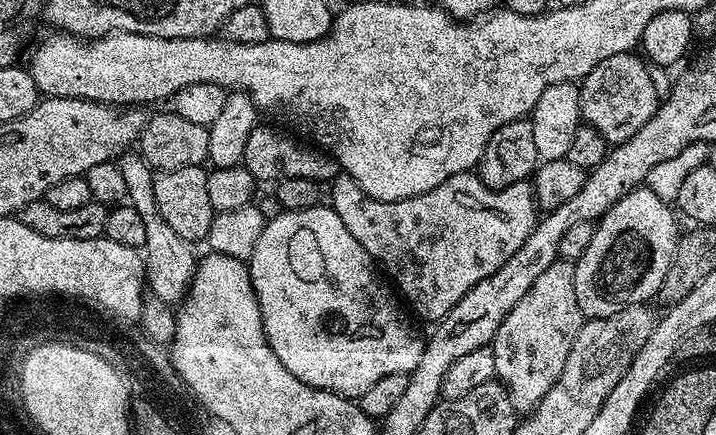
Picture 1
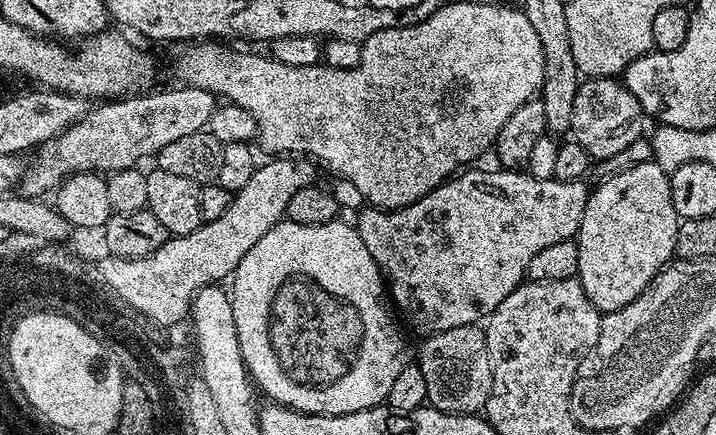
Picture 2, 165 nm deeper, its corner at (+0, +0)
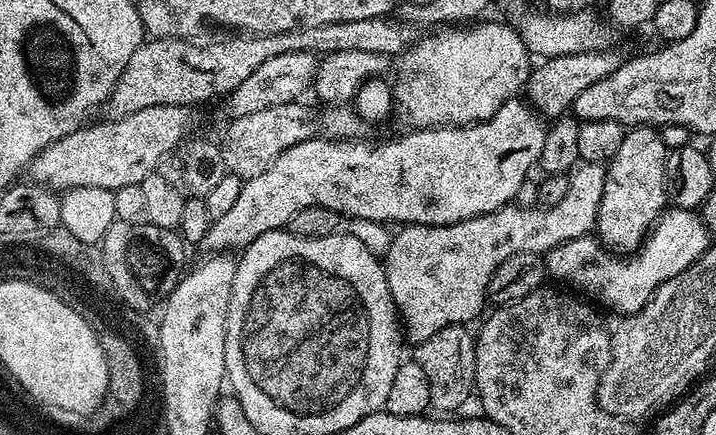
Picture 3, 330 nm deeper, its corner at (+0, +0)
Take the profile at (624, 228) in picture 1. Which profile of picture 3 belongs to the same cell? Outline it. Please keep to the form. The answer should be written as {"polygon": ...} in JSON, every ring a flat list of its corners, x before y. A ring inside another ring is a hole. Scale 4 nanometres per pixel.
{"polygon":[[636,126,625,131,618,154,608,161,606,188,602,190,594,232,600,243,613,253,635,252,651,232,653,224,664,215,668,204,664,159,669,151,655,127]]}

